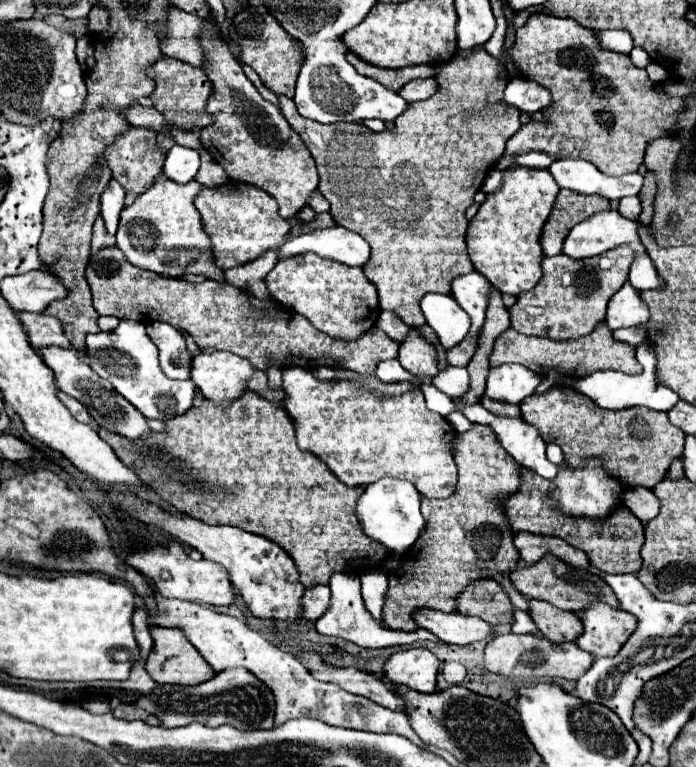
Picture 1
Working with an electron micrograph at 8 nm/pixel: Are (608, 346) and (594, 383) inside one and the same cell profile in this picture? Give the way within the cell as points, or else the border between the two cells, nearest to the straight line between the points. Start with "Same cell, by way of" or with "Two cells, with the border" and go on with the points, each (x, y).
Two cells, with the border (569, 380), (588, 376), (593, 372), (601, 370), (616, 370), (625, 374), (638, 375), (642, 372), (642, 365), (636, 358), (636, 348)

